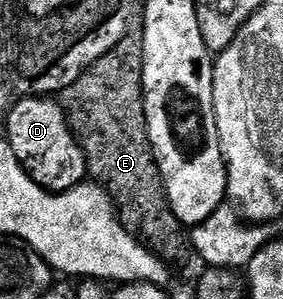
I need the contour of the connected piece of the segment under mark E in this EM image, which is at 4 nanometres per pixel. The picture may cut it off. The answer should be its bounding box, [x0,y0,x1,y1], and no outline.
[61,36,189,260]

